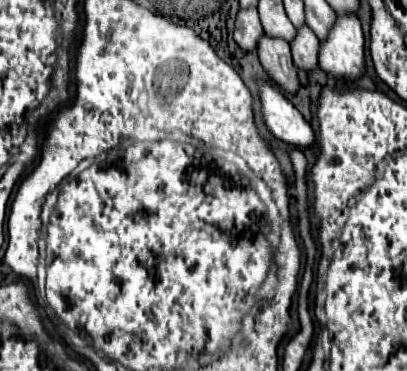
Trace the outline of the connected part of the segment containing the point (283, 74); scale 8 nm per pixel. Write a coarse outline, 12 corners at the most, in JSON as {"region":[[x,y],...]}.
{"region":[[263,34],[257,54],[271,80],[297,92],[289,42]]}

